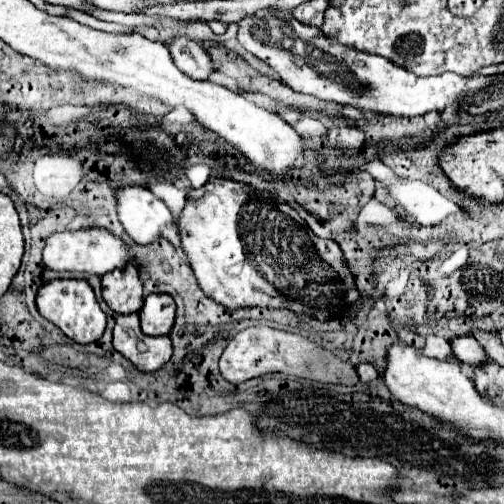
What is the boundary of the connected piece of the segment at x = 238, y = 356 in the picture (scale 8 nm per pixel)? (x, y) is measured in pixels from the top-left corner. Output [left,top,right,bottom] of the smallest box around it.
[219,325,359,385]

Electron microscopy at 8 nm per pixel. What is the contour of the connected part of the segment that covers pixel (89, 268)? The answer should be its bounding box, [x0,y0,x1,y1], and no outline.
[43,227,135,275]

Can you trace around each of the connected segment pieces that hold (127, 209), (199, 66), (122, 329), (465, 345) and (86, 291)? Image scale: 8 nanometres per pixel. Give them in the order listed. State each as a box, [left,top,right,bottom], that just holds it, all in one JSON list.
[[117,185,173,245],[169,37,217,81],[113,315,171,373],[451,337,487,367],[37,279,107,345]]

